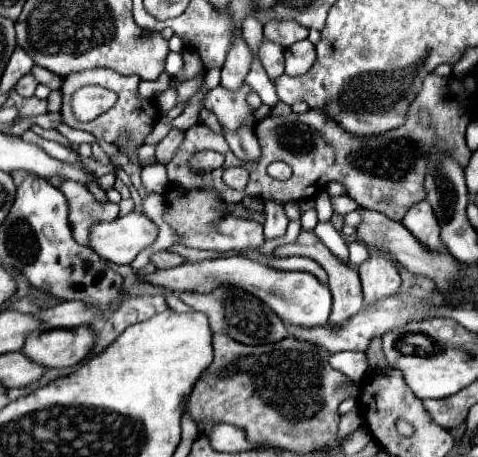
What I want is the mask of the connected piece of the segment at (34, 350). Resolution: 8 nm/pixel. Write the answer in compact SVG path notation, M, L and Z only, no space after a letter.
M89 327L35 331L27 337L21 353L41 367L73 367L83 361L95 341L95 331Z

